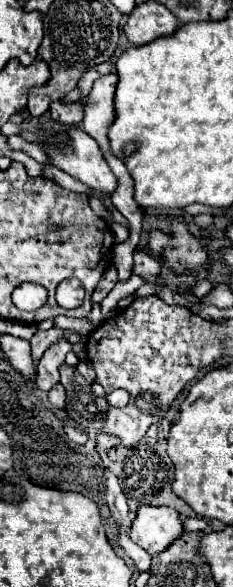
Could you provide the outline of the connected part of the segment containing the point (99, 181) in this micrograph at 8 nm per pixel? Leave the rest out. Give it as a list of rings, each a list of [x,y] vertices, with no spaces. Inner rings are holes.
[[[70,127],[68,135],[72,139],[68,147],[48,147],[52,163],[98,193],[114,193],[118,181],[116,175],[108,169],[108,163],[104,161],[98,143],[92,137],[88,137],[80,127]]]

